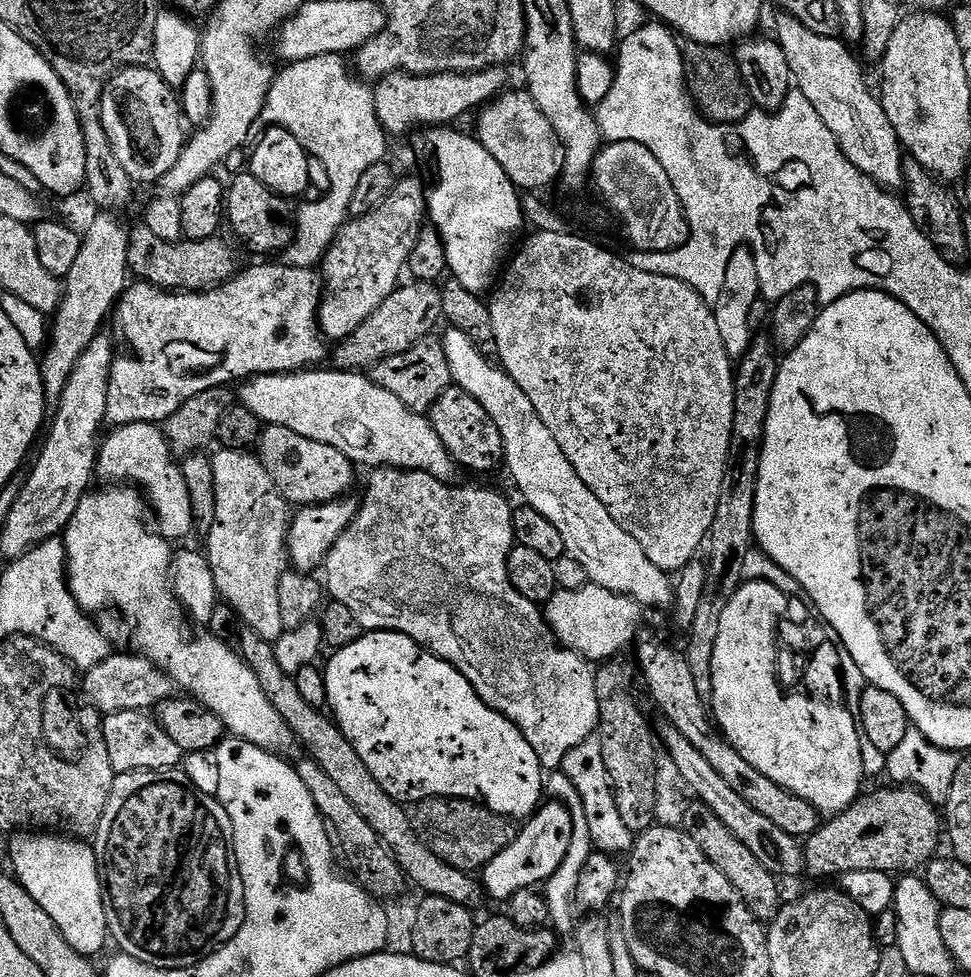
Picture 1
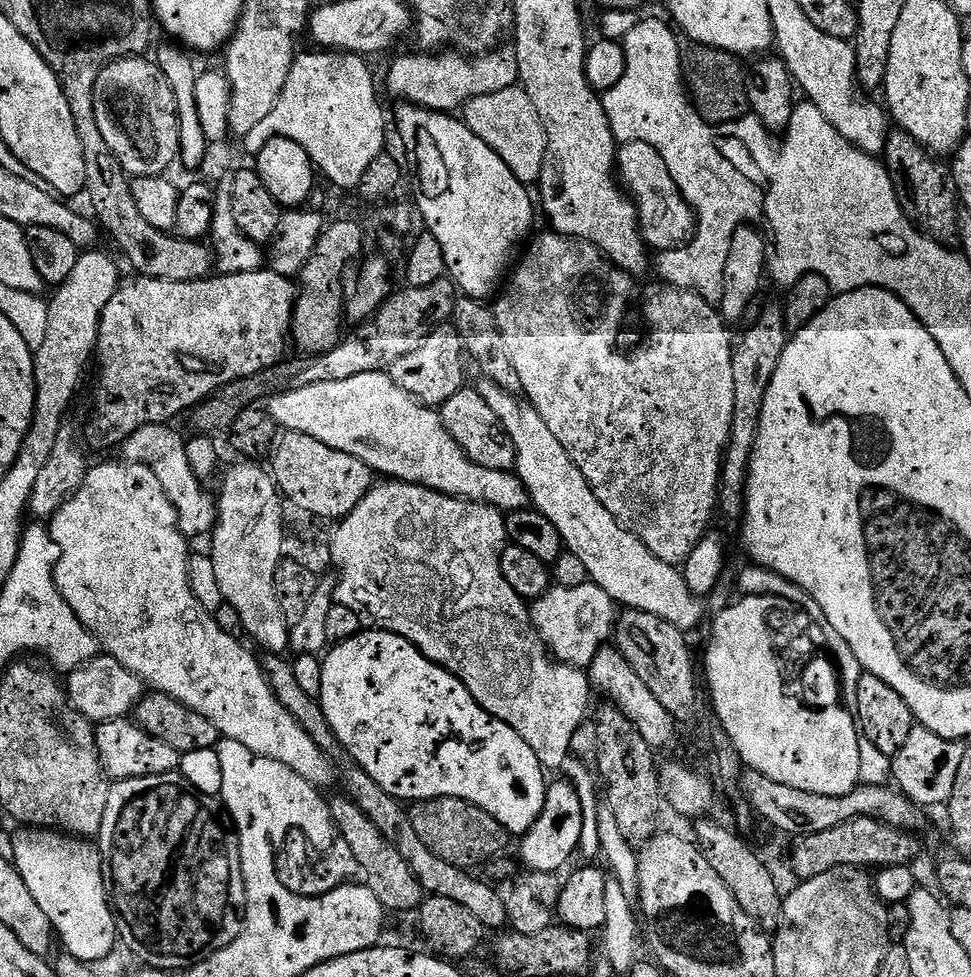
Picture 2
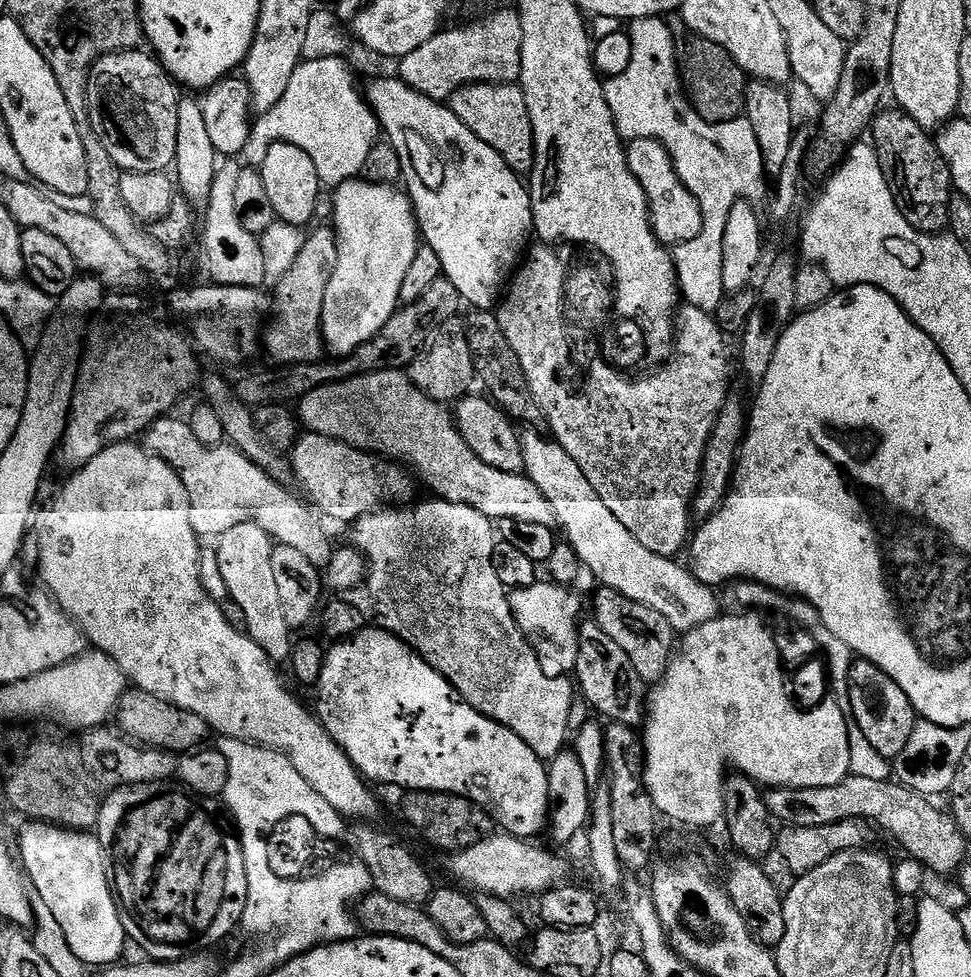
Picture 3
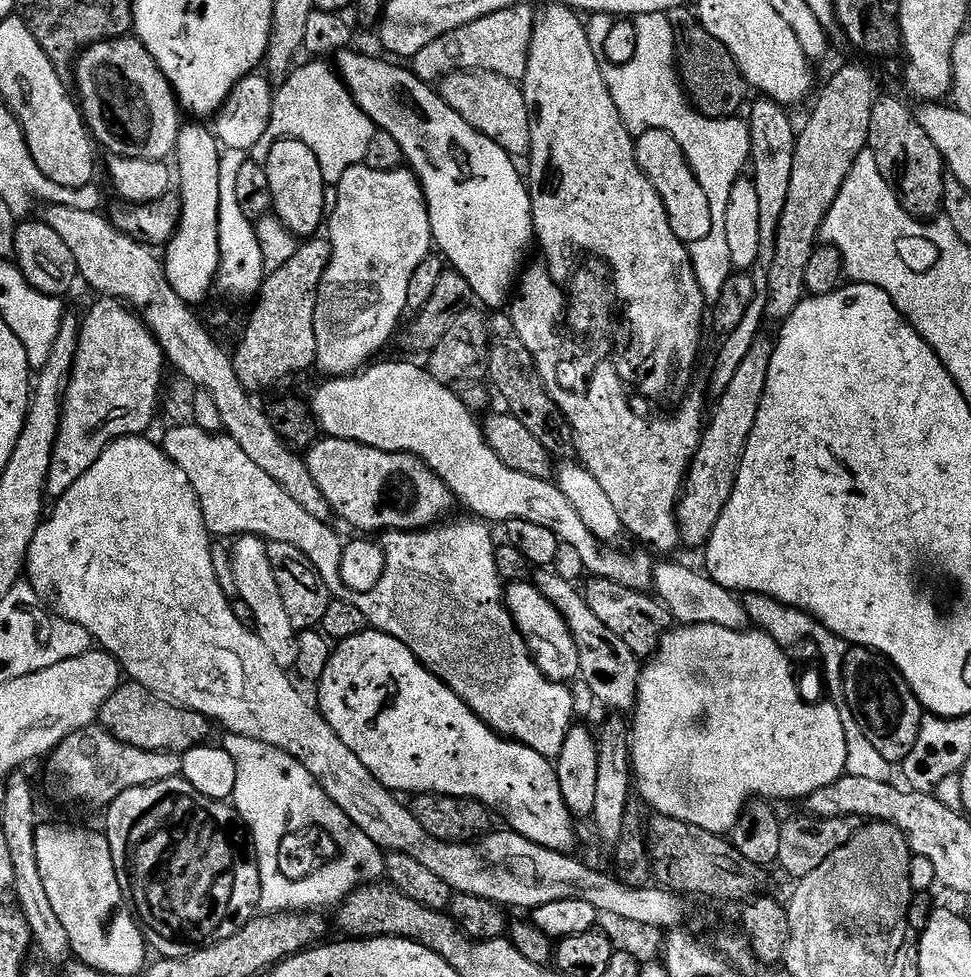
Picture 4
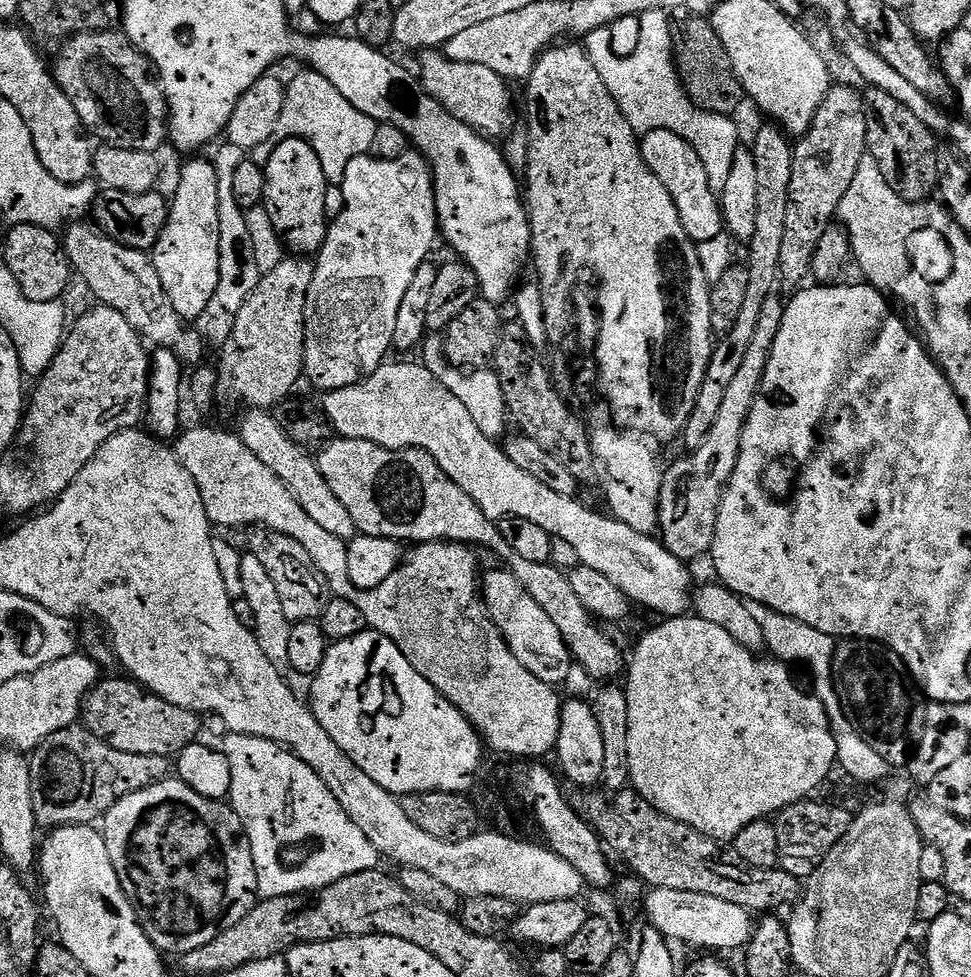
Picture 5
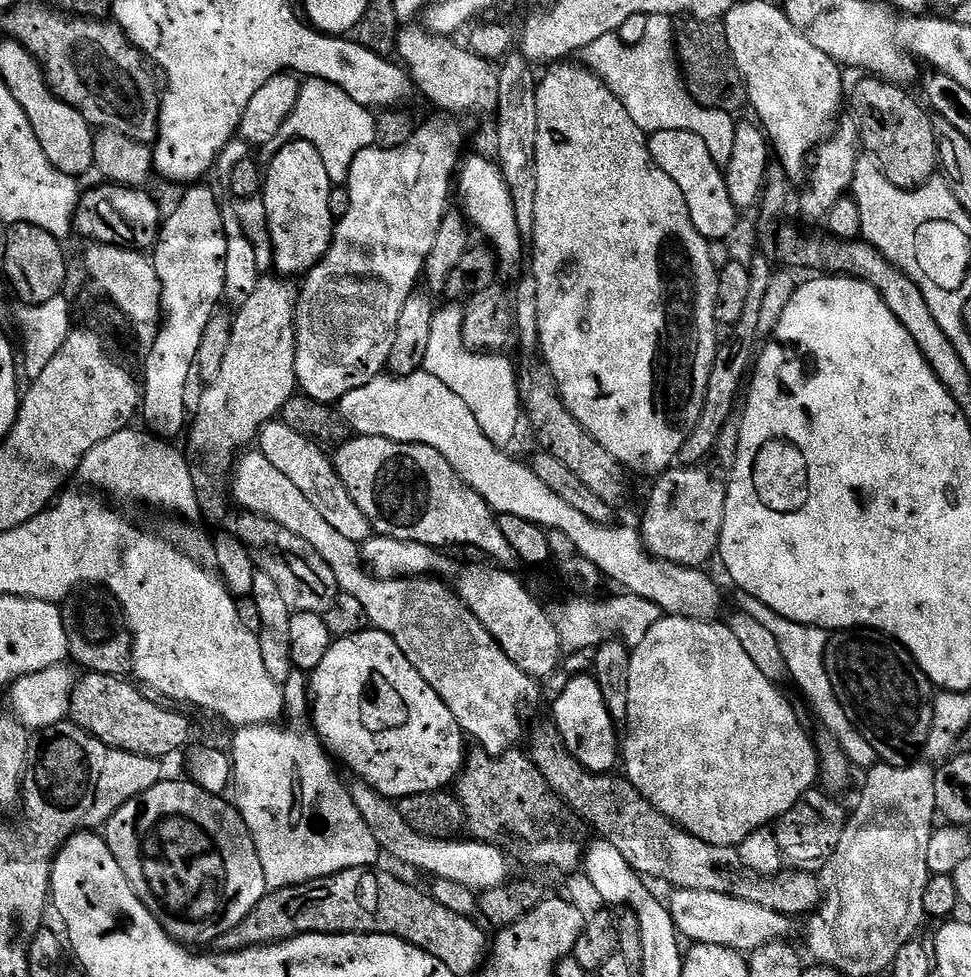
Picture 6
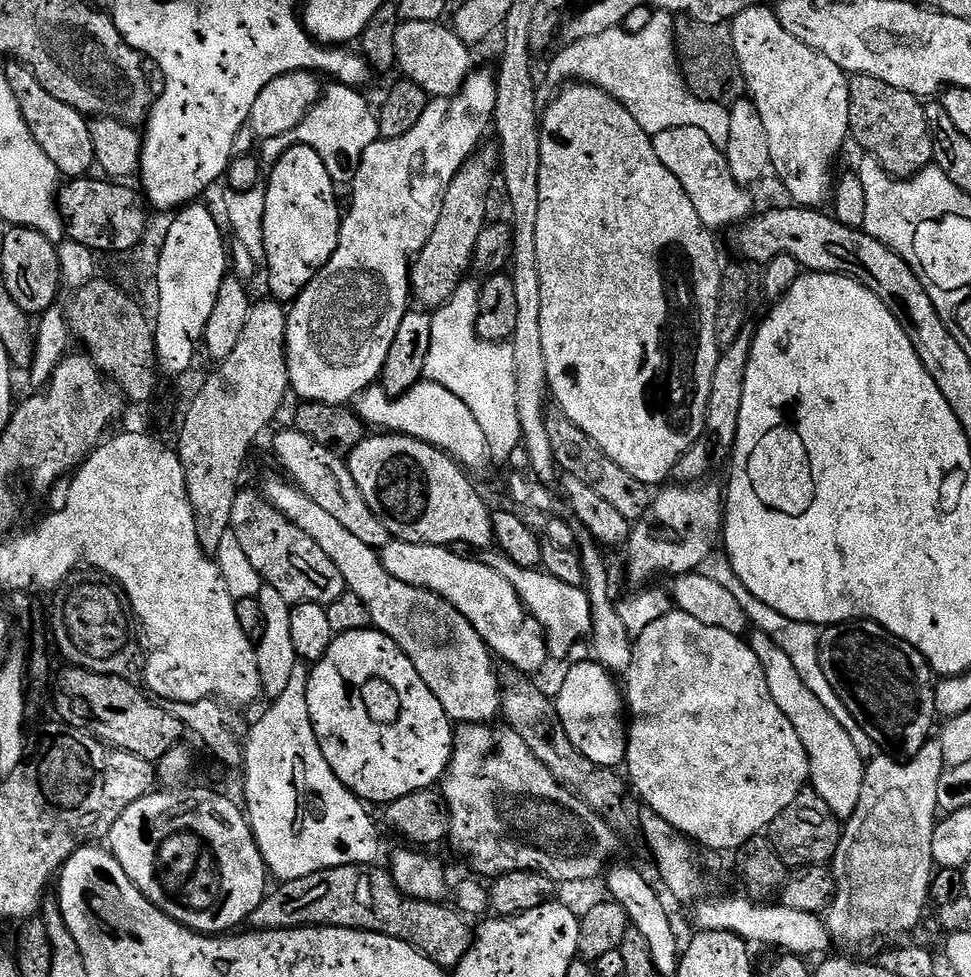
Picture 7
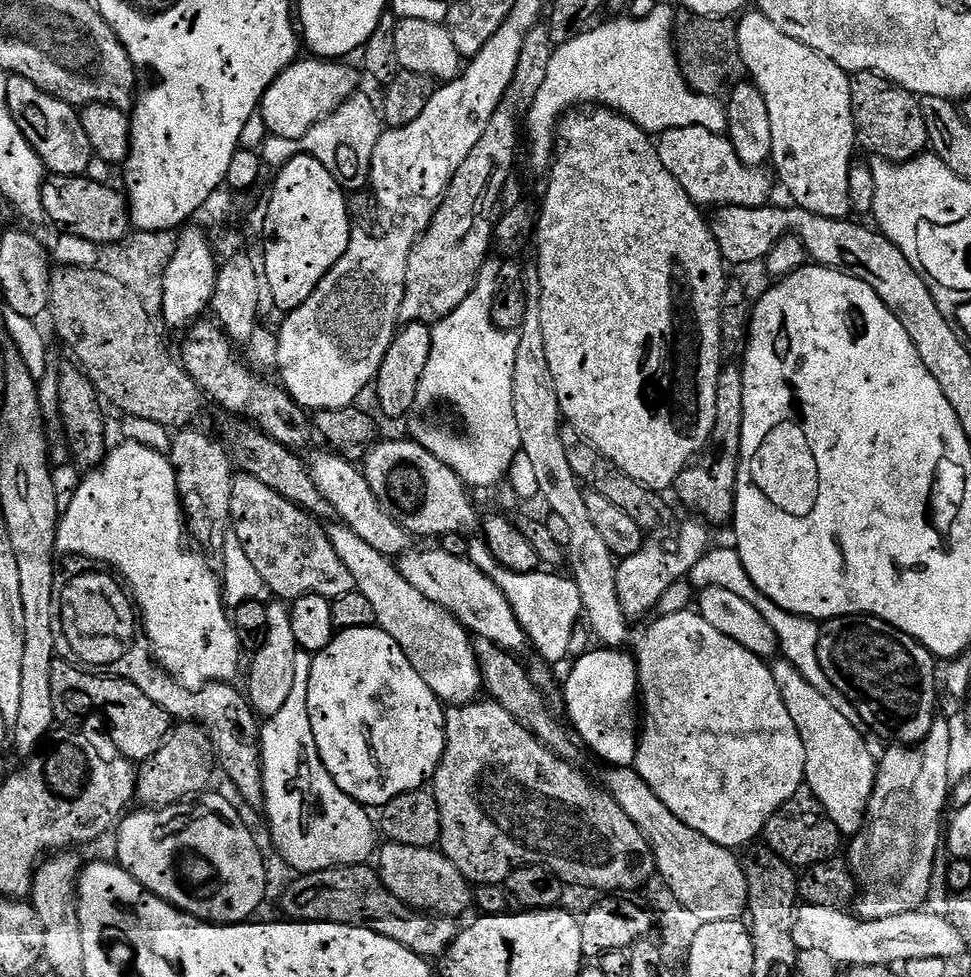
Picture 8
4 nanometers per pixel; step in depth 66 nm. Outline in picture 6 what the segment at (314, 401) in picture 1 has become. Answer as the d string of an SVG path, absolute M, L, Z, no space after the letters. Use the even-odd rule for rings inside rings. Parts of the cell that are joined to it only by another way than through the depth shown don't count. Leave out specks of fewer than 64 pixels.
M423 370L409 376L381 374L370 382L358 386L358 390L350 390L350 394L343 396L338 402L338 411L356 436L381 436L403 444L425 444L436 448L438 454L442 454L442 458L446 458L446 462L454 466L456 473L489 504L493 512L500 516L514 514L518 518L526 518L545 530L549 528L562 530L562 534L567 534L570 542L574 542L577 553L590 558L590 562L598 566L600 573L611 583L613 580L614 583L621 584L620 588L625 593L632 593L657 603L662 612L670 616L710 621L715 621L719 617L716 615L720 612L720 588L707 576L707 571L687 568L669 560L658 560L645 548L644 538L635 527L615 528L615 523L612 522L599 524L586 518L586 514L582 514L581 511L574 510L574 506L570 506L563 498L558 498L558 494L554 494L554 490L550 490L550 486L546 486L546 482L542 482L542 478L538 478L538 474L534 474L525 461L523 464L522 461L507 456L504 453L507 451L490 442L490 438L482 434L482 426L474 422L470 406L466 406L466 402L462 402L462 398L458 398L458 394L454 394L454 390L446 386L446 382L438 382L434 374Z

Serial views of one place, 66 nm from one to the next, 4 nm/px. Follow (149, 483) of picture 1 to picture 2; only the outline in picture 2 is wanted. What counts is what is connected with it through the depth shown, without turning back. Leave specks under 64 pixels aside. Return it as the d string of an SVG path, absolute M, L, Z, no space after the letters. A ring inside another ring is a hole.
M151 424L142 426L130 438L124 441L122 451L123 459L130 464L144 464L147 468L152 468L162 482L162 490L170 498L170 502L176 508L180 530L185 536L195 538L195 536L207 537L216 527L218 519L218 504L215 499L208 497L208 492L200 477L190 470L190 462L186 456L186 440L168 424Z

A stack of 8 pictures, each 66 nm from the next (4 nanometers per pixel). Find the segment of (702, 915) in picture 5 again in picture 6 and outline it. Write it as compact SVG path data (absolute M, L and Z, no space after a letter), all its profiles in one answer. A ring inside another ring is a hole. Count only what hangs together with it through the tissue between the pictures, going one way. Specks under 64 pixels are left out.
M677 888L671 894L666 900L668 913L674 918L677 932L692 944L726 946L735 952L750 954L755 948L788 938L792 932L793 921L789 917L766 910L766 906L754 906L754 902L742 902L742 898L685 888Z

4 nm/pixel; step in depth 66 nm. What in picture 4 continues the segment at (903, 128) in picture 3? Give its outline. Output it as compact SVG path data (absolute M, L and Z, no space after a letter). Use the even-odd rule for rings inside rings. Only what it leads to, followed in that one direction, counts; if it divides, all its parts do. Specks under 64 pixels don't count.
M881 95L870 114L868 148L878 162L882 178L896 191L900 204L910 215L925 222L941 215L944 206L946 165L938 146L930 142L930 134L916 121L916 113L892 96Z

